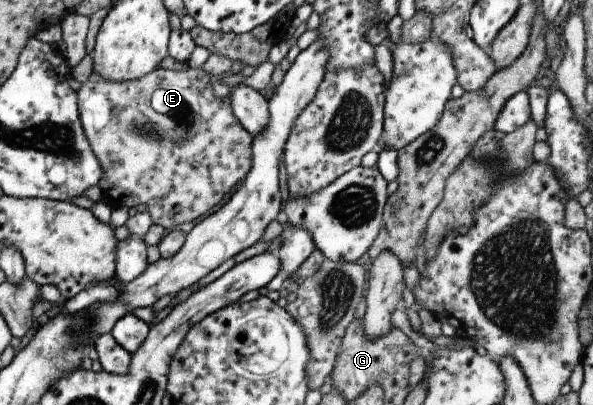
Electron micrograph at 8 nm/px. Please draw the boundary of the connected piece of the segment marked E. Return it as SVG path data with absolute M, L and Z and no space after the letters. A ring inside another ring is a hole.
M157 67L148 74L131 81L91 82L87 80L75 91L75 95L83 137L89 143L91 153L95 154L95 159L97 159L99 167L101 167L101 177L97 181L97 186L111 206L119 202L127 209L136 207L139 204L146 205L146 211L149 213L153 224L159 225L163 229L173 229L173 227L177 227L181 223L195 221L199 215L207 213L215 203L219 203L223 199L225 193L229 193L237 185L237 182L241 183L247 177L247 171L251 167L252 137L235 119L230 106L229 95L221 98L221 100L213 95L209 75L203 71L202 67L188 67L179 71Z

